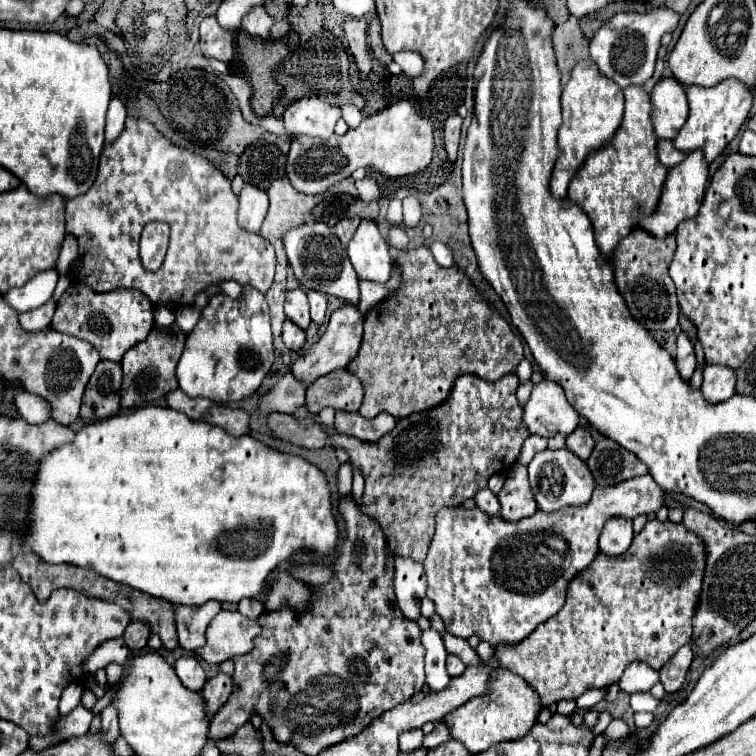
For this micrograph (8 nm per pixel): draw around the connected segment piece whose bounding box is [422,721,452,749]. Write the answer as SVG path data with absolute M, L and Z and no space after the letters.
M438 721L438 723L436 723L436 727L434 727L434 731L432 731L430 735L426 735L426 737L424 737L422 747L426 747L426 749L434 749L434 747L438 747L440 743L446 743L446 741L450 741L450 739L452 739L452 735L450 735L450 731L448 731L446 723Z

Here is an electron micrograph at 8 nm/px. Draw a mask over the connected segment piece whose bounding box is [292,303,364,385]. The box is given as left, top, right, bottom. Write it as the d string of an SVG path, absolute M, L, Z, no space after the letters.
M342 305L338 307L328 321L328 327L324 331L324 335L304 353L296 359L296 363L292 365L292 373L296 375L296 379L304 381L306 385L310 385L314 379L336 371L336 369L344 369L348 365L350 359L356 357L358 349L360 349L360 339L364 335L364 315L358 311L356 305Z

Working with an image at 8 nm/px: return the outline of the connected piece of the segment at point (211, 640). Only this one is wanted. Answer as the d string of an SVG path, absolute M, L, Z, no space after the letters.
M220 611L212 623L208 625L208 631L206 631L206 645L196 649L196 653L206 659L208 663L222 663L230 657L236 657L236 655L244 655L248 651L252 651L252 639L260 635L260 617L258 619L248 619L246 615L242 615L240 611Z

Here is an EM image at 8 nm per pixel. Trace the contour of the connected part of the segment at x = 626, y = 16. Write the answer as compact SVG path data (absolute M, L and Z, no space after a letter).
M658 7L646 13L618 13L606 25L602 25L590 41L590 57L598 69L614 79L622 89L638 85L642 87L654 73L656 53L664 33L672 33L680 21L680 15L670 7Z

